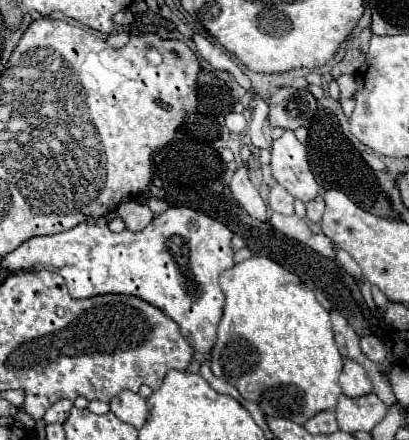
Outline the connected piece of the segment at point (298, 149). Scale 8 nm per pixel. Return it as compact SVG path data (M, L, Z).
M285 131L283 137L271 145L271 175L283 185L295 199L309 201L317 197L321 187L317 185L305 147L295 139L293 131Z

